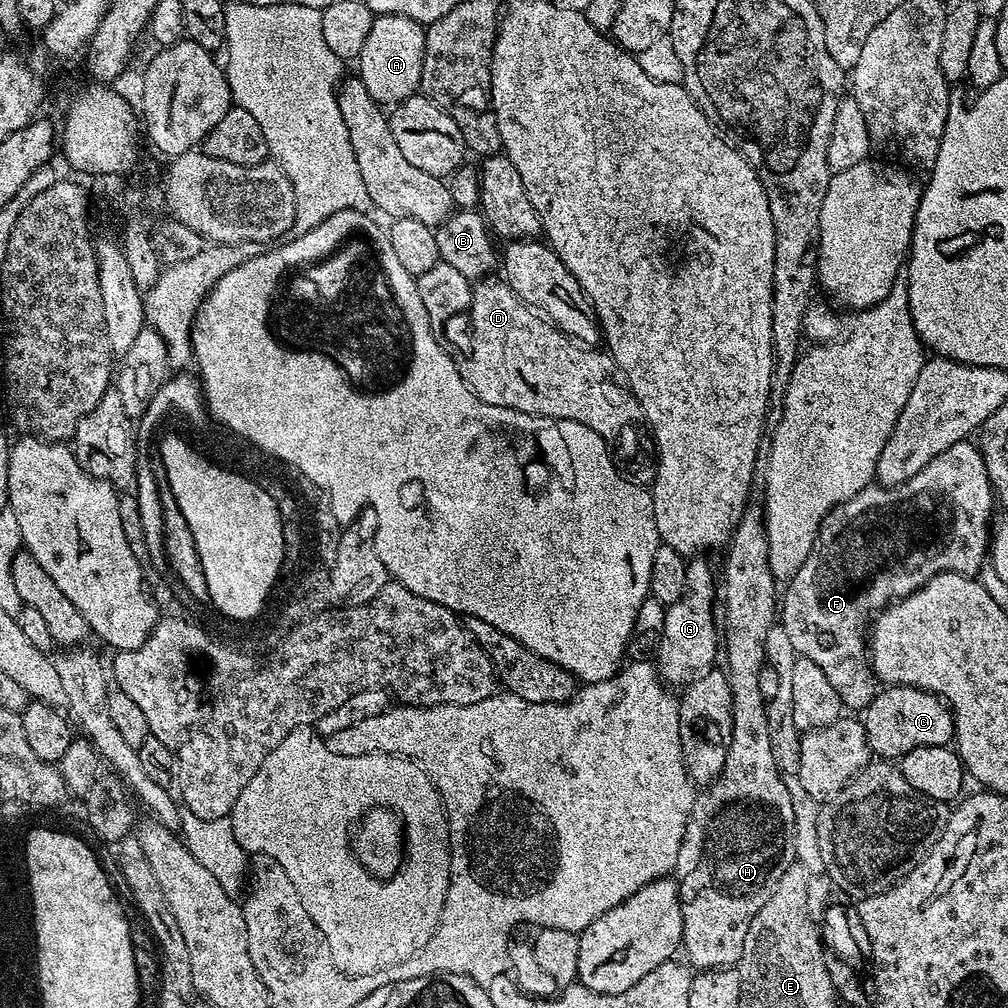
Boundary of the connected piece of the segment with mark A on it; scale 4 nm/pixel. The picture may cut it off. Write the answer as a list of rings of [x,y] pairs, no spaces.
[[[377,15],[358,57],[360,80],[382,106],[395,106],[417,95],[424,61],[425,25],[405,16]]]

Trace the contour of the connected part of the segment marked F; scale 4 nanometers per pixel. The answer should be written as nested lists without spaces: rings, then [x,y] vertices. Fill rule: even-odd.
[[[967,439],[959,440],[954,446],[942,450],[942,454],[938,454],[929,464],[922,466],[922,470],[918,470],[918,474],[914,474],[914,478],[910,478],[893,488],[883,486],[863,488],[858,494],[854,494],[854,498],[842,502],[837,508],[830,510],[830,514],[826,514],[826,518],[820,524],[816,541],[806,558],[806,562],[802,562],[798,574],[794,574],[792,579],[787,581],[785,588],[788,589],[785,592],[783,589],[782,603],[778,608],[778,620],[786,630],[786,638],[790,638],[796,653],[810,658],[810,662],[815,662],[822,669],[822,674],[826,674],[830,686],[834,686],[834,690],[838,690],[838,698],[845,709],[857,708],[857,710],[863,710],[867,708],[868,703],[874,699],[878,691],[878,681],[876,675],[872,673],[872,661],[869,652],[870,622],[875,621],[876,617],[888,605],[904,599],[911,592],[916,592],[927,580],[934,578],[939,572],[957,572],[963,576],[975,577],[980,569],[985,567],[987,560],[984,559],[988,556],[988,548],[990,549],[990,527],[988,528],[988,523],[992,520],[992,504],[994,508],[994,493],[992,484],[988,481],[988,475],[986,474],[984,455],[980,453],[979,447],[971,439]]]

